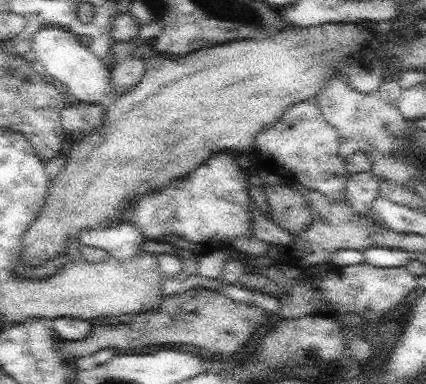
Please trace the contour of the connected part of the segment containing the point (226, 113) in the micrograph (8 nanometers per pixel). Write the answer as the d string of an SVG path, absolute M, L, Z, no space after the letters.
M334 22L310 27L286 26L278 33L275 33L274 36L266 37L260 41L255 41L251 38L231 40L230 42L191 51L180 59L170 58L164 54L150 57L150 61L146 63L144 77L130 91L118 96L114 103L107 108L102 126L94 130L94 132L90 132L90 134L82 139L68 142L66 146L67 160L65 161L64 170L52 180L48 188L47 198L42 209L39 211L37 220L32 223L24 234L19 263L27 266L42 265L44 261L48 261L48 259L56 257L56 255L64 250L68 250L66 249L66 241L68 239L77 239L77 243L80 245L80 234L85 231L101 230L102 228L112 227L112 225L118 225L121 213L128 206L131 206L131 203L138 196L153 192L163 188L167 183L183 178L191 171L194 171L201 163L210 159L212 154L216 152L233 151L246 161L249 161L254 153L256 137L260 132L278 123L289 107L296 105L296 103L316 98L326 87L327 82L333 75L336 75L339 71L346 70L347 61L355 51L364 51L364 49L370 47L369 41L372 41L372 31L364 27L364 25L358 25L356 22Z

